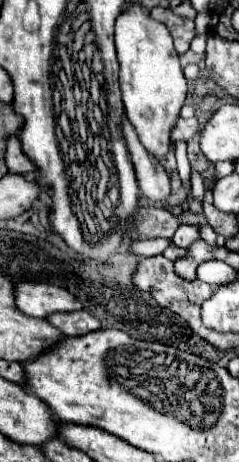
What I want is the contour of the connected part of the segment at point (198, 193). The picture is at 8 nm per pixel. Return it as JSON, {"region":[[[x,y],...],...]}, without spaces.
{"region":[[[192,172],[192,190],[190,190],[190,198],[198,200],[200,204],[204,202],[204,192],[206,192],[206,186],[204,186],[204,180],[198,172]]]}

